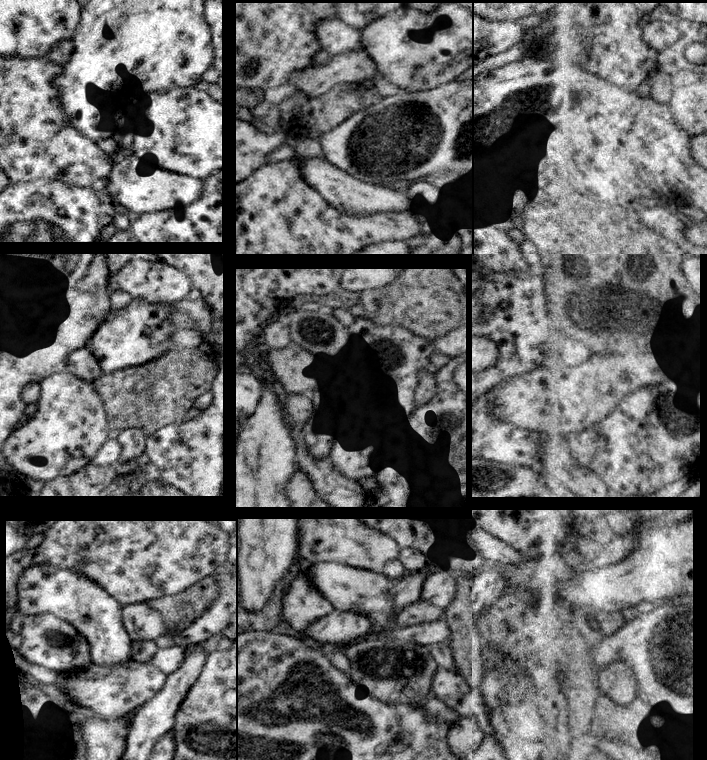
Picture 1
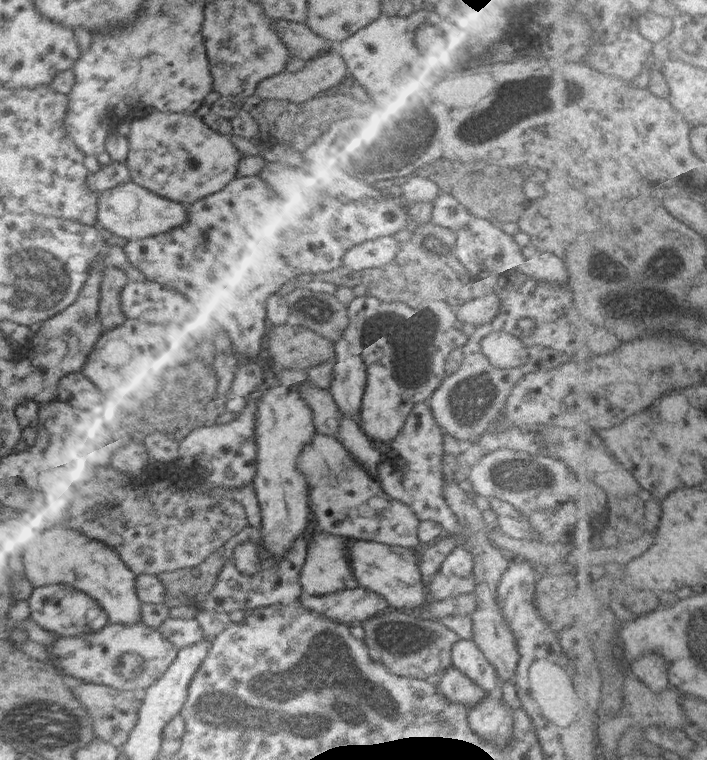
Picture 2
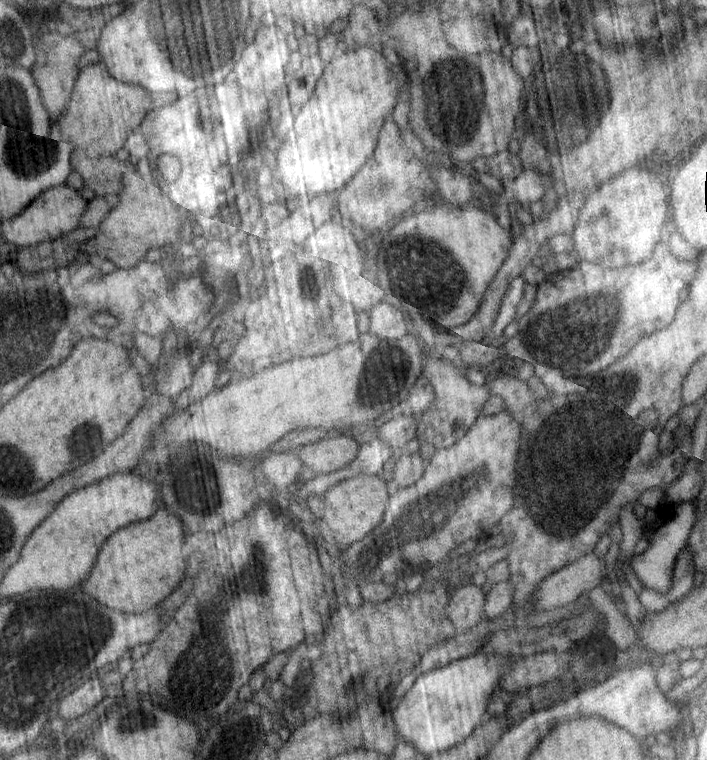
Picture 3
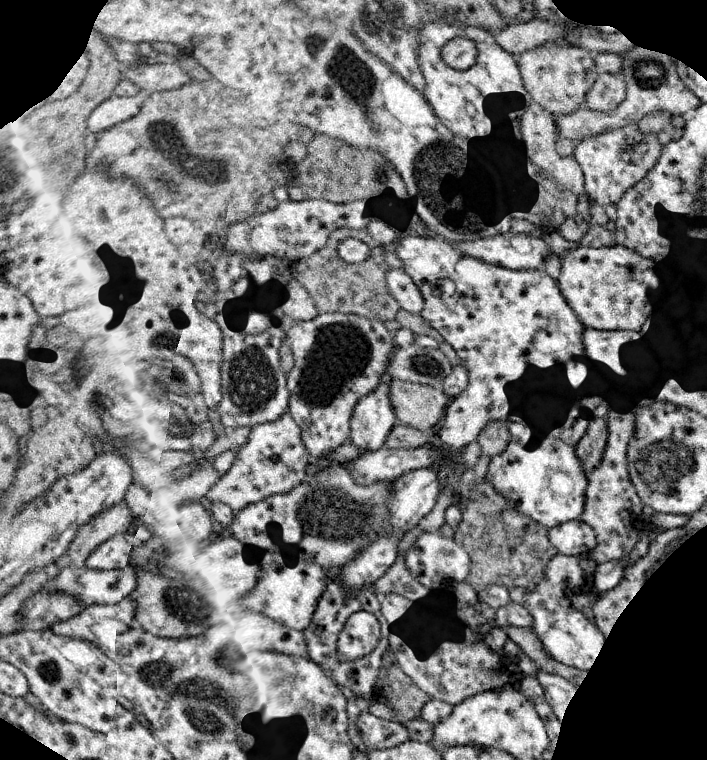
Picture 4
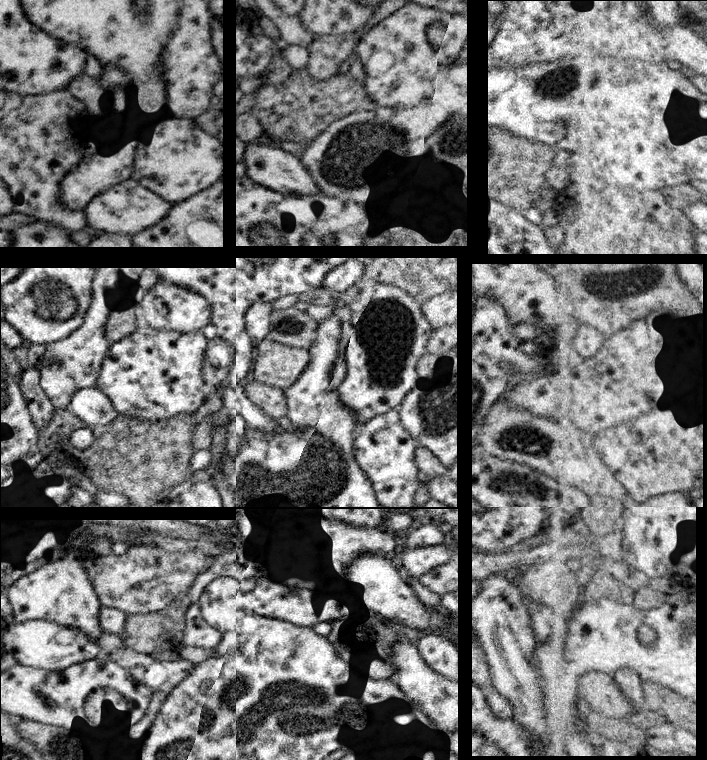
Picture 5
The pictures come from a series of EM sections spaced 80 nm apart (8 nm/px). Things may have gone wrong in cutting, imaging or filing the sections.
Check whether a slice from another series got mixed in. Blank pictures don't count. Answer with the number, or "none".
3

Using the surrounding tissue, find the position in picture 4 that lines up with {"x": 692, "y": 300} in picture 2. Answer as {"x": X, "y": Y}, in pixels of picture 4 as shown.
{"x": 124, "y": 150}

